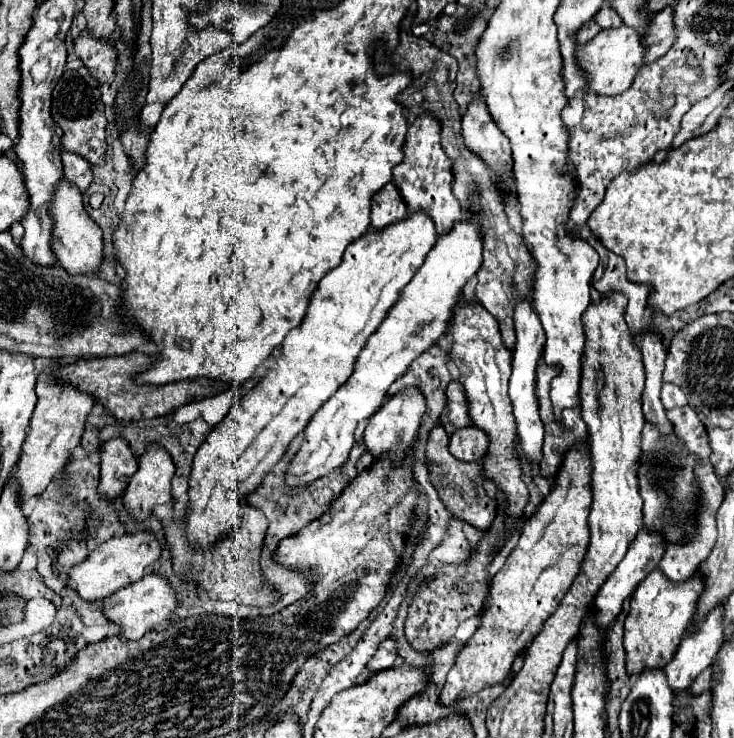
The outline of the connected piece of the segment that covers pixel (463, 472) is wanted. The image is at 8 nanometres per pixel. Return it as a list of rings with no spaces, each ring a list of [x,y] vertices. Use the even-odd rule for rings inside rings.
[[[442,425],[434,427],[428,437],[428,447],[426,447],[426,457],[430,465],[430,477],[434,487],[440,493],[440,499],[450,505],[450,511],[456,513],[456,517],[468,521],[470,525],[488,531],[496,519],[496,501],[490,499],[484,493],[484,469],[482,463],[464,463],[456,457],[450,455],[448,451],[448,433],[444,431]],[[474,489],[480,493],[474,493]]]

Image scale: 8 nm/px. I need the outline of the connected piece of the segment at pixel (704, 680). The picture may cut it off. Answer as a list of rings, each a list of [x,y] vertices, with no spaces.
[[[706,669],[704,673],[700,673],[696,677],[696,681],[692,683],[692,693],[702,693],[706,689],[710,689],[710,669]]]

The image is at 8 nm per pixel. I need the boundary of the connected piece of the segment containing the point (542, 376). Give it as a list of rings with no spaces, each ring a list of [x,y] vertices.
[[[544,359],[538,363],[538,387],[536,395],[540,401],[540,417],[544,421],[544,457],[540,463],[540,475],[554,477],[566,451],[574,443],[584,443],[586,439],[586,423],[580,417],[580,409],[564,409],[562,425],[556,423],[550,403],[550,381],[558,371],[554,367],[548,367]]]

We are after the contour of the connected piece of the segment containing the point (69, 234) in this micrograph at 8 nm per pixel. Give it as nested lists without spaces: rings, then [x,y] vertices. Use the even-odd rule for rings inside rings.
[[[66,179],[56,187],[56,197],[52,203],[52,219],[54,219],[54,235],[52,235],[52,251],[58,263],[74,275],[98,275],[100,265],[104,261],[104,239],[102,229],[92,221],[82,205],[82,193],[78,187],[70,185]]]

